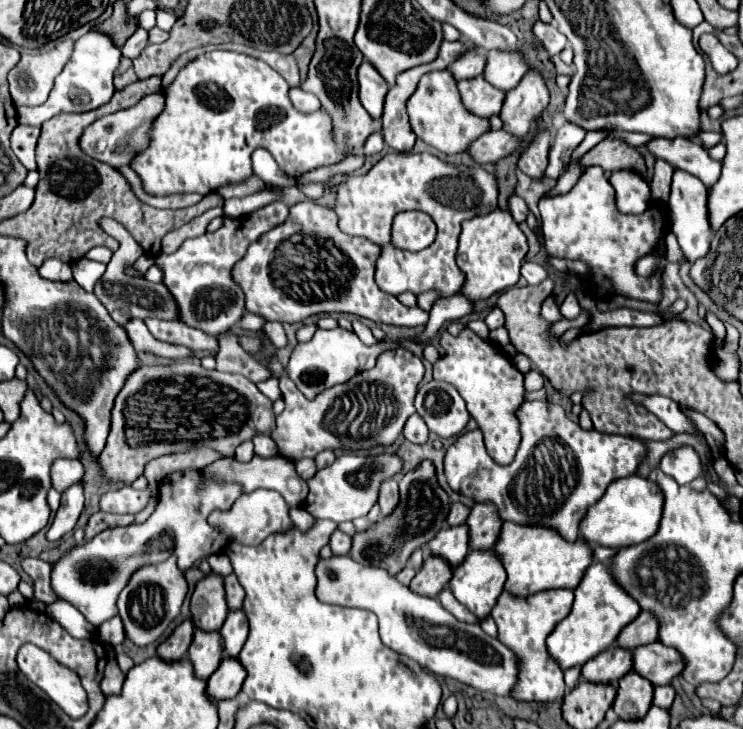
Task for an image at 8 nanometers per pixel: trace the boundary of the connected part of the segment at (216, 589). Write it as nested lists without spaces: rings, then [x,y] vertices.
[[[208,574],[204,580],[196,584],[196,590],[190,600],[190,614],[198,630],[214,632],[222,628],[228,614],[222,576]]]

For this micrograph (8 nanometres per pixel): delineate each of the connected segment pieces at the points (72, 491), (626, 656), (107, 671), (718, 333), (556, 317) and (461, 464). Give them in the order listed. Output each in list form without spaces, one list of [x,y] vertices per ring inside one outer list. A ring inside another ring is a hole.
[[[80,480],[80,484],[72,484],[72,488],[68,488],[68,492],[62,492],[62,500],[60,500],[60,508],[54,516],[54,522],[48,530],[48,540],[58,540],[64,534],[68,534],[80,512],[84,506],[84,480]]]
[[[612,644],[596,658],[582,666],[582,678],[594,684],[616,684],[624,674],[632,670],[632,652]]]
[[[108,662],[106,668],[104,668],[104,678],[100,682],[100,690],[110,696],[110,694],[118,694],[122,690],[122,684],[124,684],[124,674],[122,670],[118,668],[118,662]]]
[[[711,312],[706,313],[706,321],[712,329],[714,335],[713,349],[715,350],[722,345],[722,342],[726,336],[726,328],[724,324]]]
[[[550,294],[550,296],[548,296],[543,302],[541,307],[541,316],[544,318],[544,320],[548,320],[548,322],[557,322],[563,319],[559,308],[556,308],[554,294]]]
[[[548,400],[542,402],[526,402],[516,410],[516,418],[520,422],[522,442],[516,452],[516,458],[508,466],[498,466],[486,454],[483,434],[481,430],[472,430],[462,434],[444,456],[444,474],[450,488],[474,502],[492,502],[498,508],[498,516],[504,522],[516,524],[544,524],[548,528],[556,528],[564,540],[576,540],[578,522],[582,520],[586,508],[602,498],[608,484],[614,478],[630,476],[636,472],[636,466],[646,456],[646,448],[640,440],[630,436],[616,436],[598,430],[582,430],[576,422],[572,422],[562,406],[556,406]]]

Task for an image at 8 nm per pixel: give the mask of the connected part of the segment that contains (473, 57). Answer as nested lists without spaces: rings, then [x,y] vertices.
[[[474,48],[470,52],[466,52],[464,56],[460,56],[456,62],[452,62],[452,66],[448,68],[452,72],[452,76],[456,76],[456,80],[468,80],[472,76],[480,76],[484,70],[484,56],[480,56]]]

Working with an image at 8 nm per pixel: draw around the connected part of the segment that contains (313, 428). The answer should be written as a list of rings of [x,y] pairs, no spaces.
[[[406,348],[382,352],[378,356],[378,362],[374,368],[352,376],[352,380],[348,380],[340,386],[332,386],[330,390],[324,390],[322,394],[318,394],[312,400],[302,396],[302,392],[296,388],[296,384],[288,376],[282,376],[280,390],[282,390],[282,400],[286,404],[286,408],[276,418],[276,430],[272,432],[272,440],[276,442],[280,456],[284,456],[292,462],[296,462],[300,458],[316,458],[316,454],[320,454],[324,450],[332,450],[332,452],[334,450],[372,450],[376,446],[390,446],[402,434],[402,428],[404,428],[408,416],[412,416],[416,412],[414,396],[416,396],[416,390],[418,390],[418,384],[422,378],[424,378],[422,360]]]

